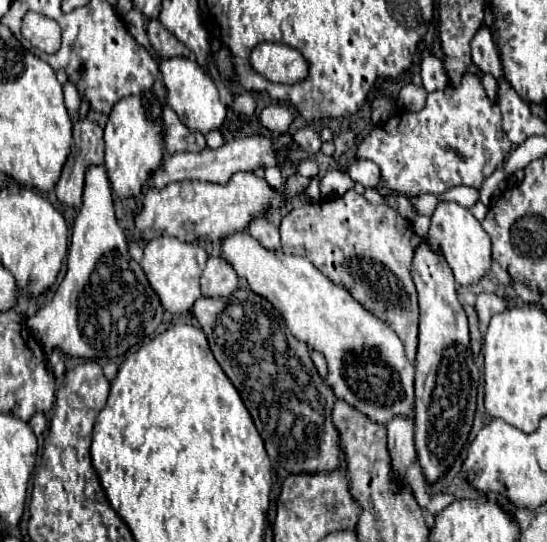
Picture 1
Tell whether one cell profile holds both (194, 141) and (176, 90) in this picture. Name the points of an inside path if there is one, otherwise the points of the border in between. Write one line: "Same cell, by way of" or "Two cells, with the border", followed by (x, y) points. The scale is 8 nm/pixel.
Two cells, with the border (161, 77), (166, 89), (167, 103), (177, 114), (179, 121), (190, 128), (192, 132), (199, 132), (206, 136)

